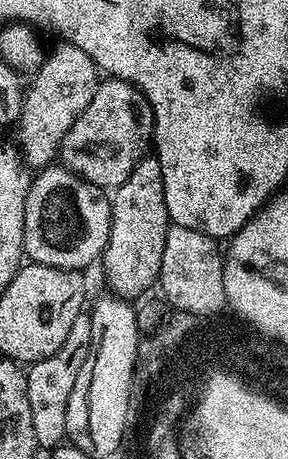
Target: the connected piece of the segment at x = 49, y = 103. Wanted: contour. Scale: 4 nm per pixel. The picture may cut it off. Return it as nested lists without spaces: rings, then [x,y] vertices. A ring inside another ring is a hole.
[[[67,42],[57,45],[45,55],[43,66],[31,77],[24,93],[24,112],[18,121],[18,147],[24,163],[32,170],[43,170],[57,159],[62,138],[78,122],[82,110],[90,106],[98,83],[98,69],[86,50],[78,50],[78,46]]]

